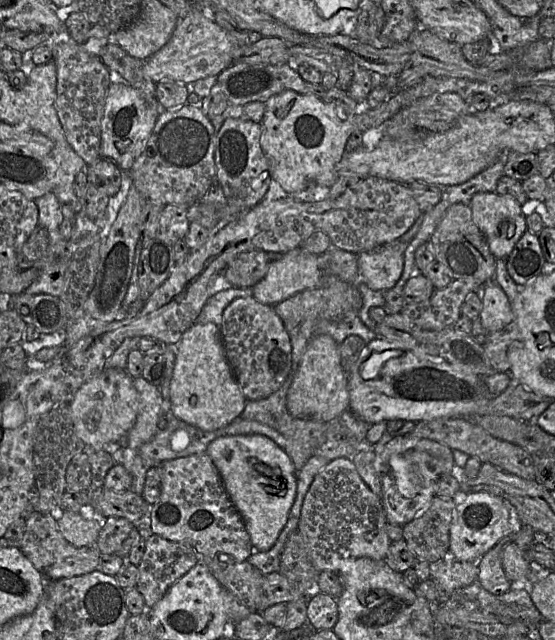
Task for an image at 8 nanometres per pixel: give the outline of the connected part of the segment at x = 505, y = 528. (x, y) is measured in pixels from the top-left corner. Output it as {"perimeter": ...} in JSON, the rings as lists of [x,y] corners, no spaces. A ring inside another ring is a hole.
{"perimeter":[[[459,492],[454,498],[455,508],[450,525],[448,558],[462,562],[476,562],[510,531],[510,510],[506,500],[487,492]]]}

